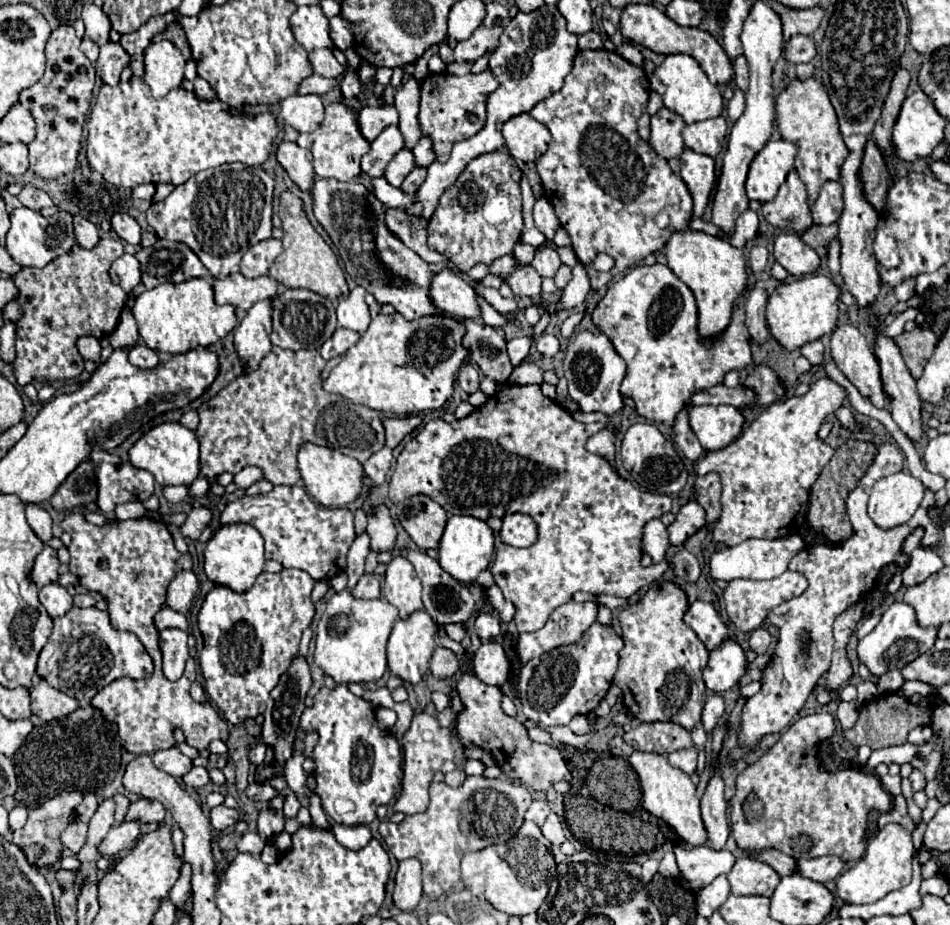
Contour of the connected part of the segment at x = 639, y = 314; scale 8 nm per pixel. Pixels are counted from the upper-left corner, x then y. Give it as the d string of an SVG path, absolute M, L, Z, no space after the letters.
M656 263L652 267L638 265L630 269L622 279L618 279L608 289L608 293L596 305L590 317L592 323L598 327L598 331L602 331L612 341L616 353L628 365L620 393L636 403L638 415L646 417L648 421L672 425L676 415L684 409L684 401L688 401L688 397L694 391L720 385L728 371L744 371L754 363L752 337L744 325L744 305L746 305L746 295L736 299L730 325L716 337L702 339L698 335L698 307L692 289L684 281L680 281L666 265Z

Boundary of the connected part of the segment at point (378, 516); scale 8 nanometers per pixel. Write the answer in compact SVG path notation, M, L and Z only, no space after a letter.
M378 507L370 517L368 517L368 535L372 539L370 547L372 551L390 551L394 549L396 541L396 529L392 523L392 517L386 507Z

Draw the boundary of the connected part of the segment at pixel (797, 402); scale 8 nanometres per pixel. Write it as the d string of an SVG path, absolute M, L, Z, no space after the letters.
M822 377L810 385L810 391L806 395L794 395L784 403L780 401L770 405L754 423L750 423L750 427L740 439L736 439L736 443L708 453L696 464L695 471L698 475L718 471L722 479L722 515L714 527L714 541L732 547L746 539L778 539L794 533L806 521L810 487L835 453L830 446L825 446L817 433L826 417L842 407L846 397L848 391L842 385L828 377Z

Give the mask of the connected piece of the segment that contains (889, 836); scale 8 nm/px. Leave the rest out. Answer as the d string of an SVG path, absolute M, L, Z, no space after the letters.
M888 823L884 829L878 831L878 835L868 843L868 849L864 857L844 871L838 881L838 897L846 903L876 903L878 899L886 897L888 893L908 885L912 881L912 855L914 855L914 843L912 833L908 833L898 823Z

